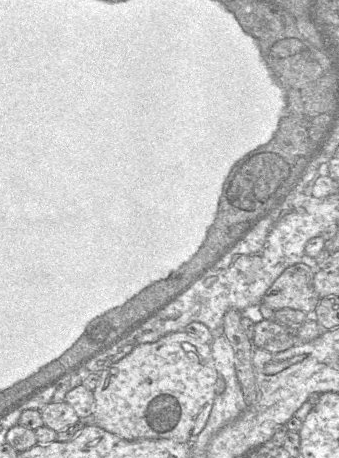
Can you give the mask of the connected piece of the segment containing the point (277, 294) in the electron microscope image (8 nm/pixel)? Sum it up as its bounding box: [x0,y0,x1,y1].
[262,260,320,314]

